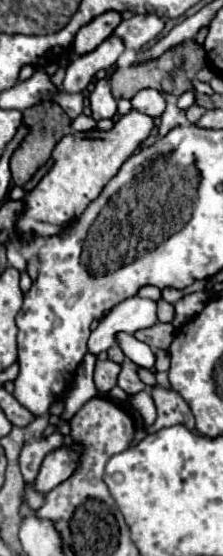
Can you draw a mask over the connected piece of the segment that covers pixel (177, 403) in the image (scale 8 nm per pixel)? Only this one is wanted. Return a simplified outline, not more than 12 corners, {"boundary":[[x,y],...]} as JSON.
{"boundary":[[155,384],[149,388],[159,416],[146,427],[183,424],[195,428],[191,408],[175,390]]}

